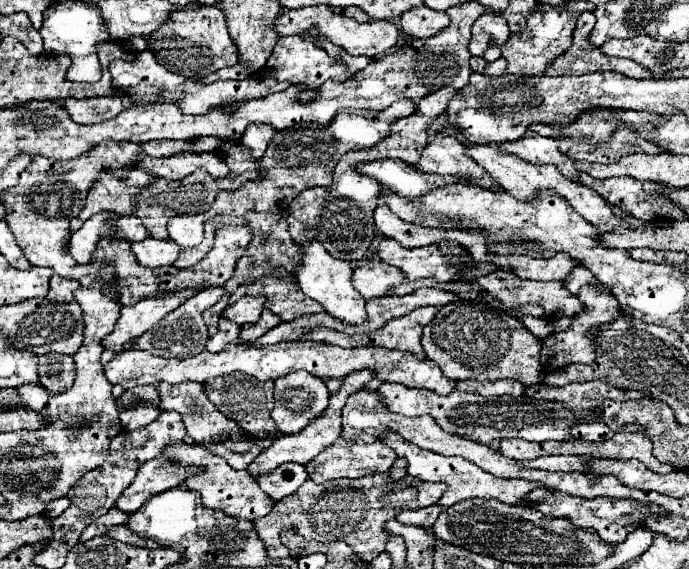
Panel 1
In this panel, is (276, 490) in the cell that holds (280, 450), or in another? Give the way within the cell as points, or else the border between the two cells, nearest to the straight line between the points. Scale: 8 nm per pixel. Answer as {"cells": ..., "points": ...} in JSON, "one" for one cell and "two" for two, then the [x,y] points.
{"cells":"two","points":[[258,480],[262,478],[263,475],[271,475],[271,473],[275,472],[282,464],[296,463],[305,465]]}

